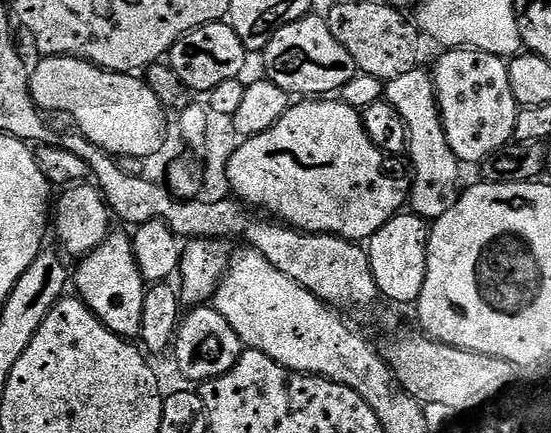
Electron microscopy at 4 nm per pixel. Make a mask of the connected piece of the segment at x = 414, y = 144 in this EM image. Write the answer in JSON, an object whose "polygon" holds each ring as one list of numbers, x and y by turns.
{"polygon":[[417,66,411,72,387,81,386,98,390,106,394,106,398,114,402,114,408,131,406,156,407,159,412,159,410,171,414,177,410,197,411,211,424,220,435,222,442,214,446,214,446,210,457,195,456,179,460,176,462,165,454,150,450,150,450,142,446,142,446,130,436,101,432,73,428,70,423,72,422,68]]}

